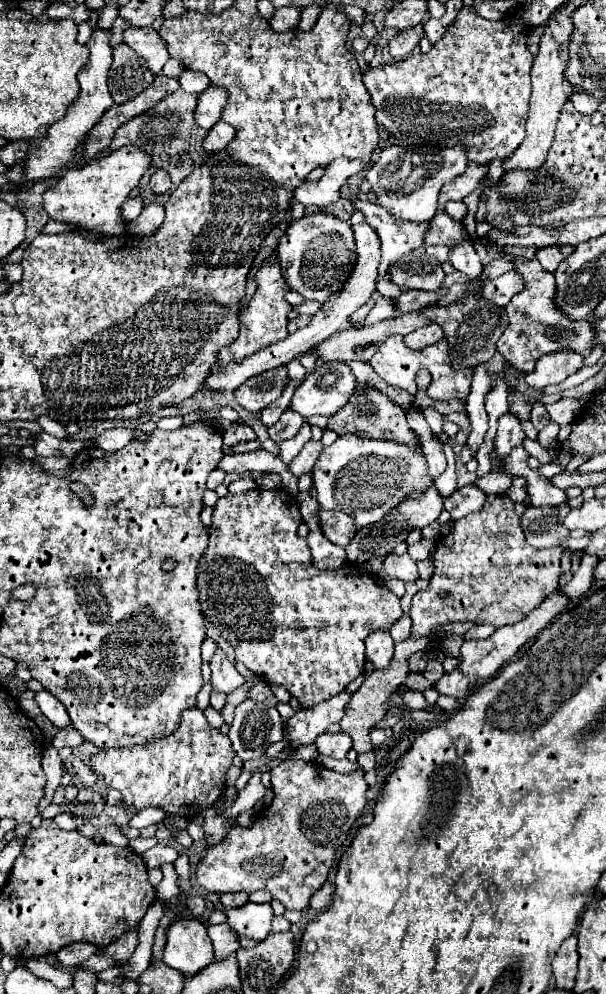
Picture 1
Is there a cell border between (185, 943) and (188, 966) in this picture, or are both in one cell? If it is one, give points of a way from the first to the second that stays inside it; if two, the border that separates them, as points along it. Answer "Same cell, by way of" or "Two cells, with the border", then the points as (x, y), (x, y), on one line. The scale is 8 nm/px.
Same cell, by way of (182, 955)

